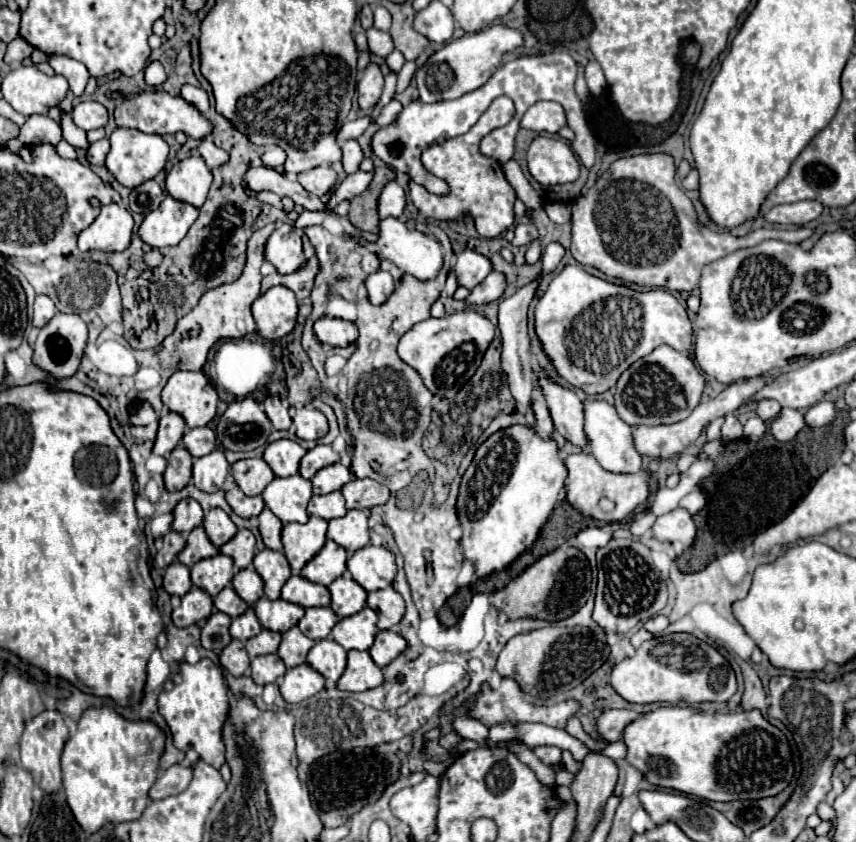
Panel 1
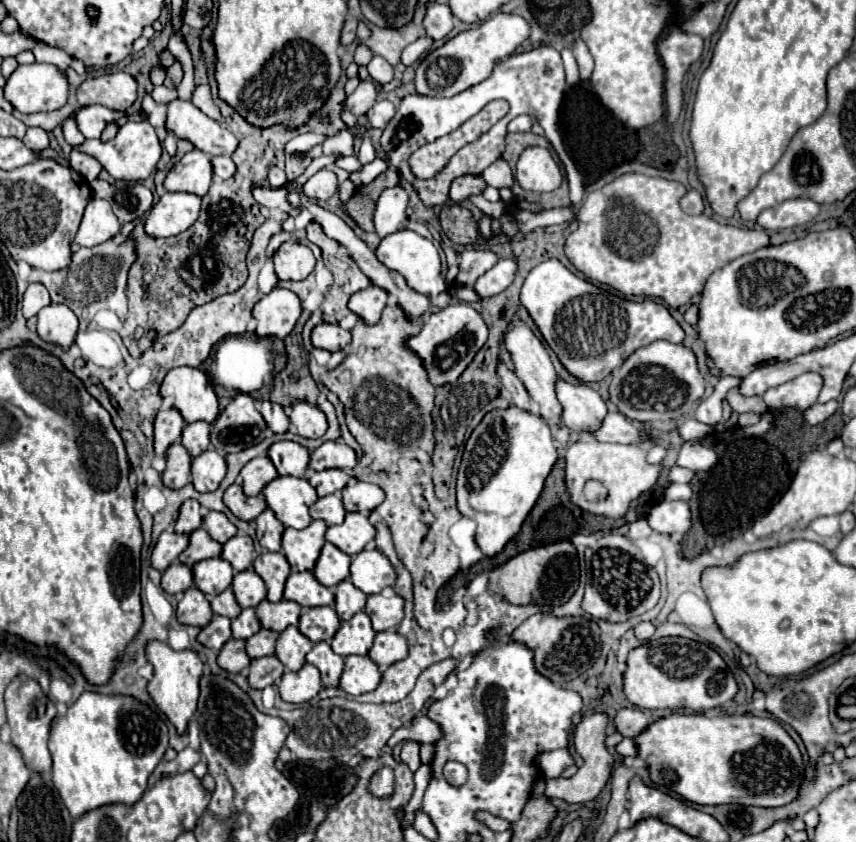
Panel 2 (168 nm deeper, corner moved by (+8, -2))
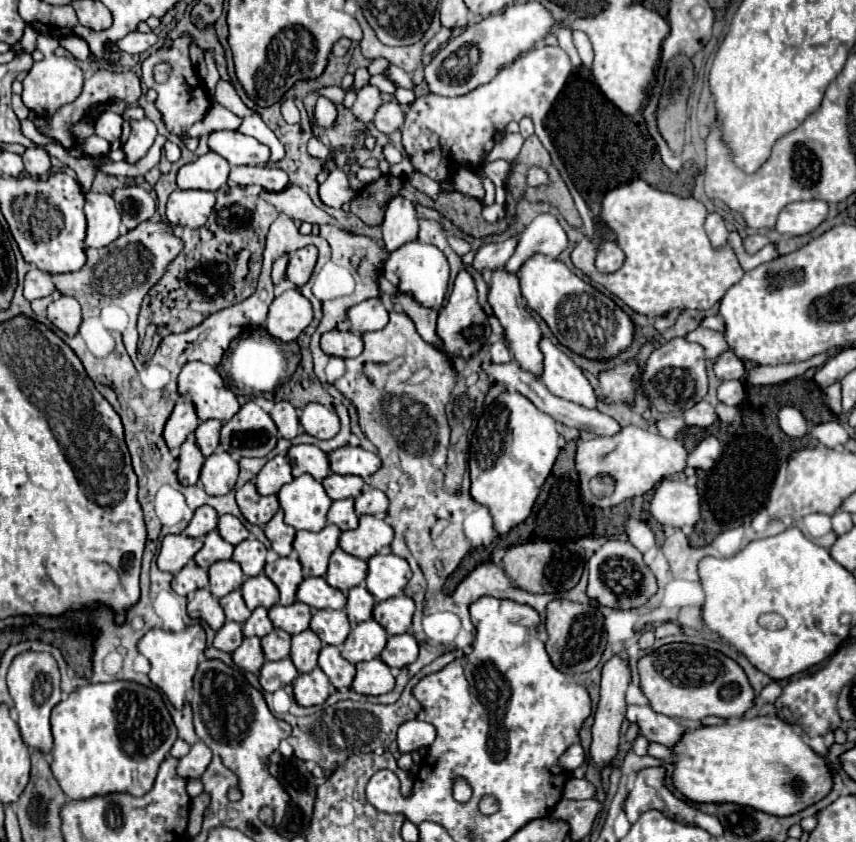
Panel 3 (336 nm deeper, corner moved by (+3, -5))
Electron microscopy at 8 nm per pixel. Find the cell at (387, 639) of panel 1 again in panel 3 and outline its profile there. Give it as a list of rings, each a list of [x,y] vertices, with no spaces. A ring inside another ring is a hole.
[[[399,634],[399,636],[389,636],[385,650],[381,652],[381,660],[389,664],[391,668],[403,668],[411,662],[417,660],[419,646],[413,634]]]

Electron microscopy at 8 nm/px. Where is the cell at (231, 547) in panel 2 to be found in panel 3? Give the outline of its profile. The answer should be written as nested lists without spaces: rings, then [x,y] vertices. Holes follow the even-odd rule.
[[[253,534],[241,544],[237,544],[233,552],[233,560],[243,568],[245,576],[261,574],[265,568],[265,558],[267,558],[267,548]]]

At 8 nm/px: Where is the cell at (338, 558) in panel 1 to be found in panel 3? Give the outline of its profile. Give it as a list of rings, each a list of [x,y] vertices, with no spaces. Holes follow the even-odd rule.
[[[337,548],[333,552],[331,562],[329,562],[329,570],[327,570],[325,580],[333,588],[347,594],[353,586],[359,586],[365,580],[365,576],[367,576],[367,562]]]

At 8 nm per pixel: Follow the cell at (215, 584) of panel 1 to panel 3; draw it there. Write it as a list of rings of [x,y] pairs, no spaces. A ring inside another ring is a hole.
[[[233,560],[215,562],[209,568],[209,590],[215,598],[223,598],[233,590],[239,590],[245,582],[245,574],[241,566]]]

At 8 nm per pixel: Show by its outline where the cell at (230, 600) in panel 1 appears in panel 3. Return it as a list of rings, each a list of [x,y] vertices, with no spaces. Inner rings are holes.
[[[239,590],[223,596],[223,598],[219,600],[219,604],[223,606],[227,620],[235,620],[235,622],[241,622],[241,624],[243,624],[243,622],[251,616],[251,610],[245,606],[243,596],[241,596]]]

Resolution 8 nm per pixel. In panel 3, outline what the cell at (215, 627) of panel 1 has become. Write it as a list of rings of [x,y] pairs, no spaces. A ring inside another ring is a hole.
[[[225,622],[225,626],[217,632],[213,646],[223,652],[235,652],[243,642],[243,626],[239,622]]]

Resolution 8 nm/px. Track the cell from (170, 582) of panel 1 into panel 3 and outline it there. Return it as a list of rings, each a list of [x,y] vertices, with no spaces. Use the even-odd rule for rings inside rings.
[[[189,562],[189,566],[185,566],[183,570],[179,570],[171,582],[173,590],[181,596],[187,596],[199,588],[207,588],[209,586],[209,576],[207,570],[199,568],[195,562]]]

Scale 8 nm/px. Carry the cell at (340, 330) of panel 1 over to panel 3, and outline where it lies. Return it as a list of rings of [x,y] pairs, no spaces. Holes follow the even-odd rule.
[[[331,330],[331,332],[321,336],[321,350],[329,356],[353,358],[353,356],[359,356],[363,352],[363,342],[361,342],[359,334]]]

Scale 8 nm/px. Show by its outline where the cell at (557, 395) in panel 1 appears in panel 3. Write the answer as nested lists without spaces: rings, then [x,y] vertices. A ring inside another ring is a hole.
[[[495,268],[491,272],[491,284],[489,284],[489,292],[487,292],[487,302],[493,308],[493,314],[497,316],[497,320],[501,322],[503,330],[505,330],[505,340],[511,348],[511,352],[515,354],[515,360],[521,364],[523,370],[533,372],[535,376],[541,374],[541,350],[537,350],[537,338],[541,338],[541,330],[539,324],[533,320],[533,316],[527,310],[527,304],[521,296],[521,288],[519,288],[519,278],[511,272],[507,272],[505,268]]]

